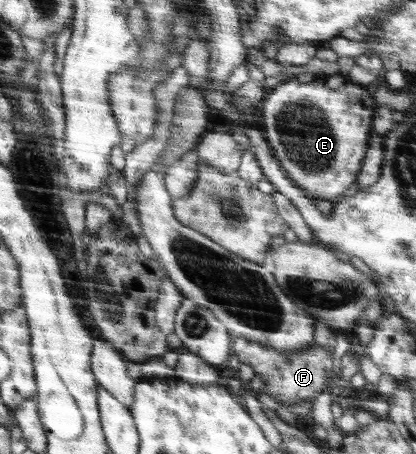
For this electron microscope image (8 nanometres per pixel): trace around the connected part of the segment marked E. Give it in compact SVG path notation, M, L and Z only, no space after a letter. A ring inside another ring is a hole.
M340 74L325 76L324 79L316 79L312 83L300 83L296 79L290 79L278 87L274 87L268 97L264 99L262 103L262 119L264 119L264 125L260 125L261 129L266 131L265 139L268 145L273 150L273 155L278 161L280 161L281 167L286 171L287 175L291 180L294 181L309 197L314 197L323 200L330 200L335 202L336 197L344 195L344 191L357 181L358 175L360 174L360 167L362 167L362 161L366 157L366 151L368 151L368 139L370 139L370 133L372 133L372 119L374 119L374 109L376 109L375 98L369 93L367 88L364 86L357 85L356 83L350 83L350 80L346 76Z

